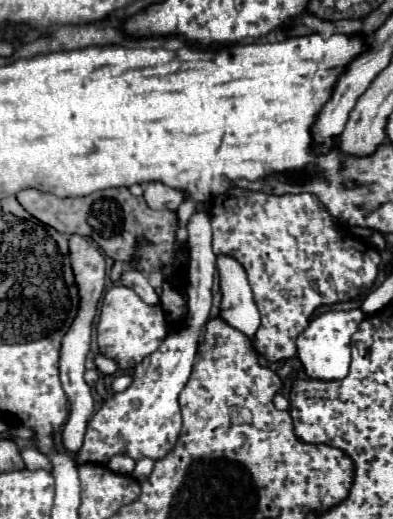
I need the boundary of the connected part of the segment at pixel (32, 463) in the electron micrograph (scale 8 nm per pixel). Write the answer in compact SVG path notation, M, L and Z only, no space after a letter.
M26 447L21 450L21 457L28 470L35 471L38 469L52 470L52 464L50 460L40 453L38 450L30 447Z

